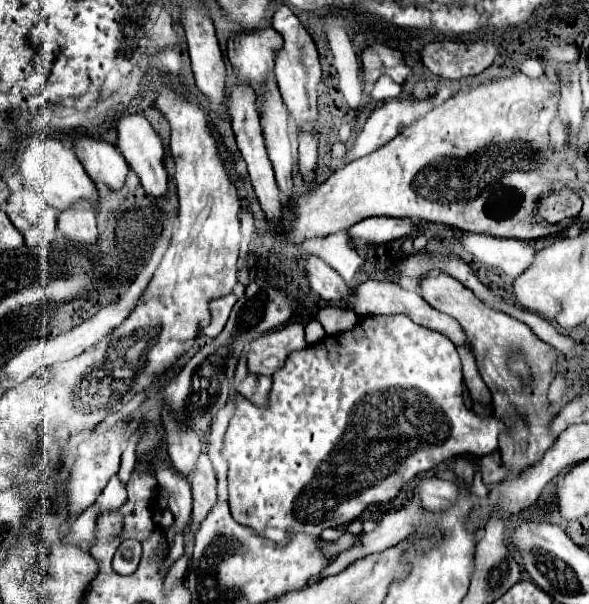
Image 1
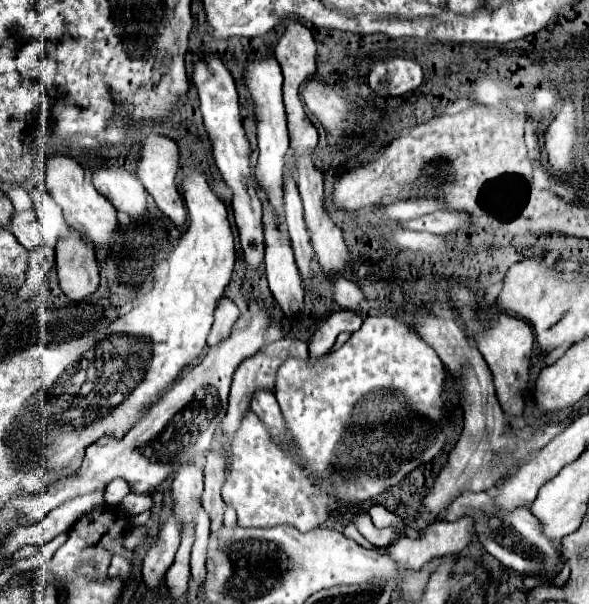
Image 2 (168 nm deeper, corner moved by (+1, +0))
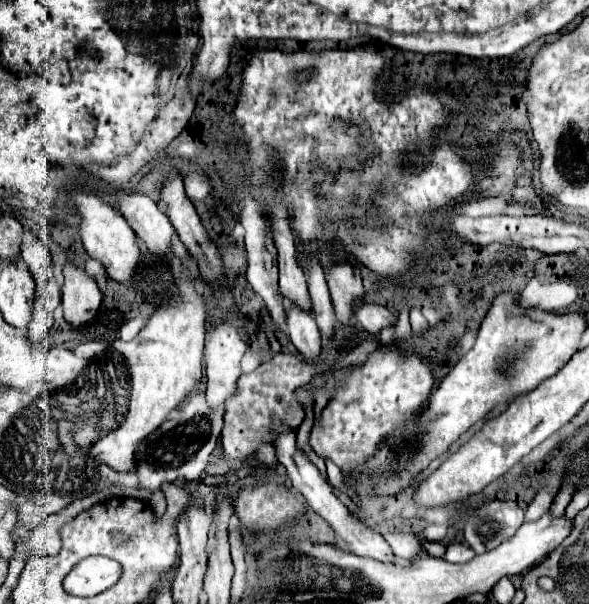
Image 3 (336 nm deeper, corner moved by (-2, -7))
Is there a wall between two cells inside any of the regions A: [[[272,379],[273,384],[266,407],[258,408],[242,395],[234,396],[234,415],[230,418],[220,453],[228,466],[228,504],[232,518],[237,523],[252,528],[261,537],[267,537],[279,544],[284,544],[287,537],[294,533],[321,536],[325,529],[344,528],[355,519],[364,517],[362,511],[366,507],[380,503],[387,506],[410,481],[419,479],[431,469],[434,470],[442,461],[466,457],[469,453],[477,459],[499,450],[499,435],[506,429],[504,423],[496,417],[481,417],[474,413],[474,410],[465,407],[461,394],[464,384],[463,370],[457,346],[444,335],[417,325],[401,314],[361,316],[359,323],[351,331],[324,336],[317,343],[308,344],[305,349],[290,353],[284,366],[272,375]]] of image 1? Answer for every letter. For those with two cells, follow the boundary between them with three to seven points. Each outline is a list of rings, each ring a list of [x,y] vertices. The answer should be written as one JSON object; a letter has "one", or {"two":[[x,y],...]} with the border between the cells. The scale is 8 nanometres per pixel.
{"A":"one"}

